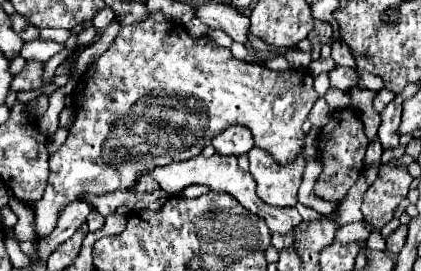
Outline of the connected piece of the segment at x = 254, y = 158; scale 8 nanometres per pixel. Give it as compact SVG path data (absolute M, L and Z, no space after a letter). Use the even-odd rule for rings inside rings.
M253 147L249 151L249 173L257 181L257 195L271 207L295 207L297 205L297 189L301 185L303 167L305 167L303 157L299 157L293 163L281 167L273 159L269 159L269 153L265 153L263 149Z

